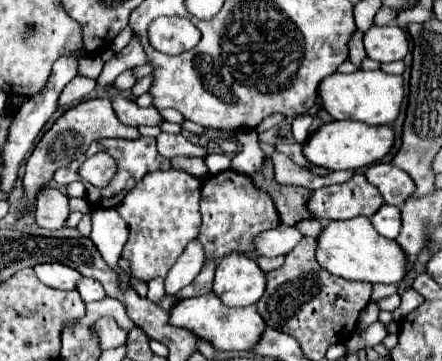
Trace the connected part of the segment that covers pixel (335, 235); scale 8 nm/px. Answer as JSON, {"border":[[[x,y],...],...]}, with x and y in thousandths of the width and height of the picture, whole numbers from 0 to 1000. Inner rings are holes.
{"border":[[[808,598],[794,609],[740,615],[717,659],[717,726],[726,742],[785,776],[821,776],[839,787],[903,787],[916,765],[916,704],[894,665],[867,659],[844,632],[839,609]]]}

